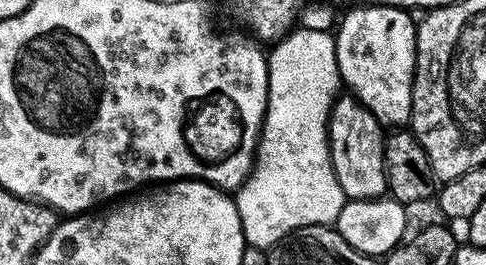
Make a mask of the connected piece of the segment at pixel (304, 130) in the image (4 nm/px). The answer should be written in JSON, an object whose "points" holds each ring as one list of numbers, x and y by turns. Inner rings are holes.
{"points":[[300,26,270,48,267,55,267,112,263,118,263,132,259,135,259,148,255,150,255,170,234,196,248,248,270,249,290,231,309,225,331,225,338,220,345,196,333,173,331,150,327,144,327,122,331,107,340,94,335,36,331,31]]}

